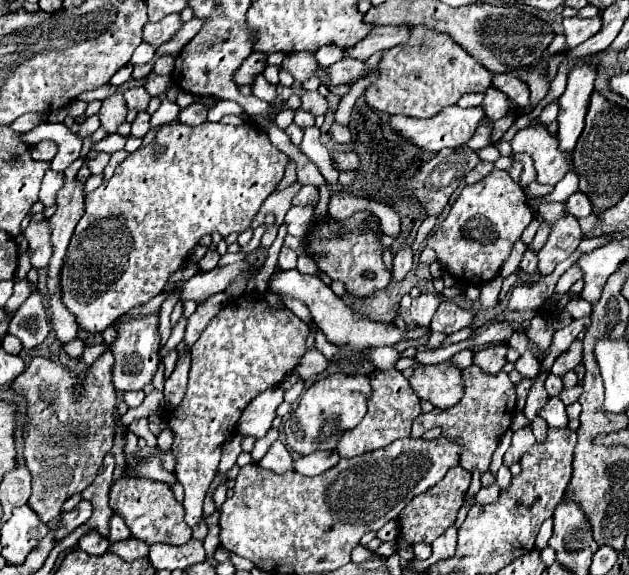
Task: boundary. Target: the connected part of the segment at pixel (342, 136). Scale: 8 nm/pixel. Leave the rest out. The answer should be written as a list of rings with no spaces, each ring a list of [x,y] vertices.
[[[334,122],[334,124],[332,124],[332,128],[330,128],[330,134],[332,134],[332,138],[334,138],[336,142],[340,142],[340,144],[346,144],[346,142],[350,142],[350,130],[348,130],[346,126],[338,124],[338,122]]]

